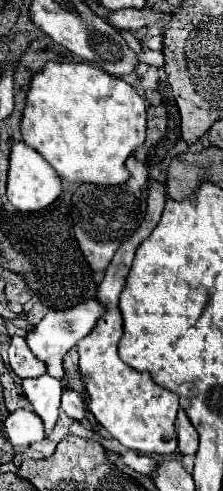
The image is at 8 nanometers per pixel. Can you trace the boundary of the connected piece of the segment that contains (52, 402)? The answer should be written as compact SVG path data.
M40 375L36 379L22 379L22 391L40 417L56 417L62 395L62 381Z

